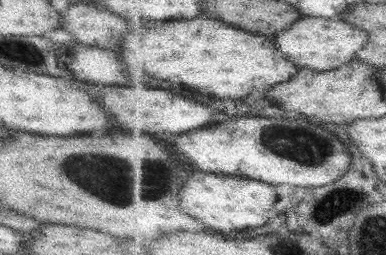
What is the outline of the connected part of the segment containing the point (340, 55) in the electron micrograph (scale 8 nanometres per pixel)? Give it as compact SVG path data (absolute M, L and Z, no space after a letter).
M305 16L296 23L293 23L290 29L285 29L284 31L277 33L276 37L274 37L274 41L276 41L276 47L278 47L290 61L294 62L298 68L302 69L308 67L314 70L317 69L320 72L327 72L342 67L342 65L346 65L349 61L357 59L357 53L367 45L369 35L367 31L364 31L358 25L349 24L342 19Z

